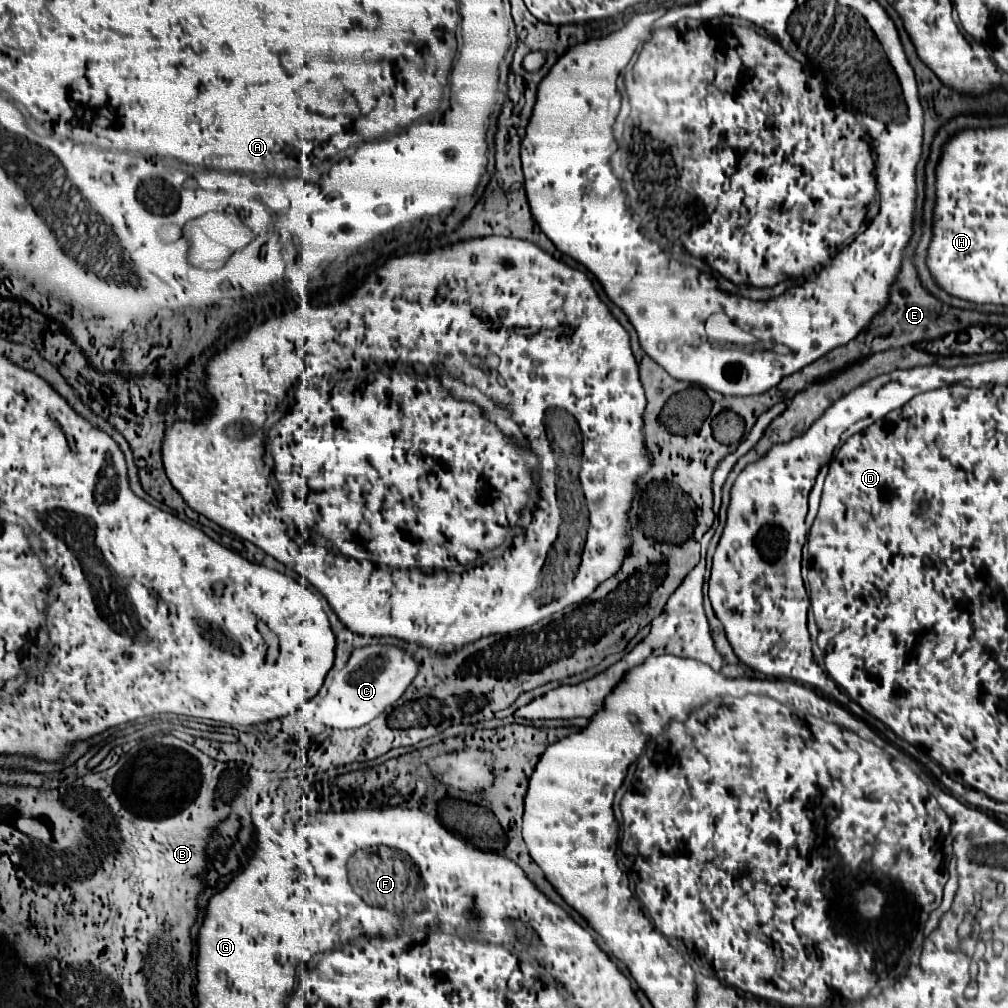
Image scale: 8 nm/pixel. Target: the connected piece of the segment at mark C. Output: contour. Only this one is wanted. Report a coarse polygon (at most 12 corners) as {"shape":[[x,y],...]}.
{"shape":[[389,645],[353,651],[315,721],[357,729],[407,689],[417,663]]}

